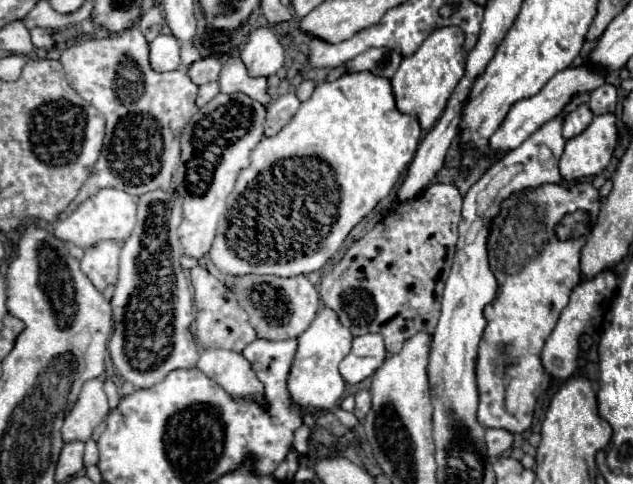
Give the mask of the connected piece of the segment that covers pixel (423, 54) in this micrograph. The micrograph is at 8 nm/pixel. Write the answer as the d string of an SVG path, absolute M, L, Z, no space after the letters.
M457 27L435 29L411 57L405 57L401 61L397 73L391 77L395 107L401 113L415 117L421 129L431 129L439 121L449 95L453 93L455 85L463 77L463 71L465 71L463 41L465 41L465 35Z

